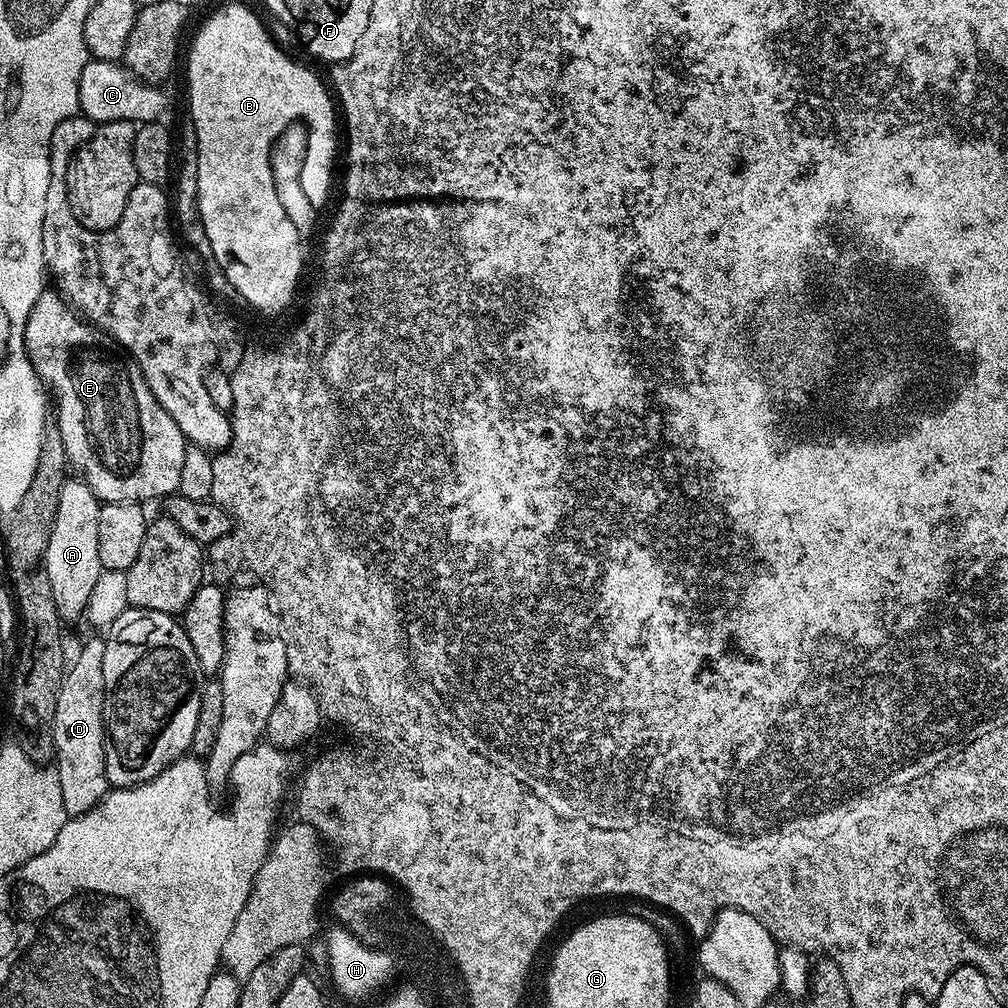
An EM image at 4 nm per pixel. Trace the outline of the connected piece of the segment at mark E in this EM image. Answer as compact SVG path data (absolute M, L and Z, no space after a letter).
M46 290L40 295L38 302L34 302L34 310L30 312L30 318L26 322L24 345L34 370L40 375L40 381L44 383L45 389L47 389L51 399L54 401L54 407L58 416L58 427L62 432L62 441L68 455L69 465L73 469L77 468L80 471L77 473L90 486L90 490L97 500L106 504L134 504L145 502L144 500L156 500L159 496L167 498L177 491L183 459L186 455L186 441L182 430L178 430L174 418L170 418L170 414L166 414L166 410L162 410L162 406L154 398L154 394L150 390L150 386L135 360L108 333L100 331L95 324L77 315L70 307L68 301L59 292Z

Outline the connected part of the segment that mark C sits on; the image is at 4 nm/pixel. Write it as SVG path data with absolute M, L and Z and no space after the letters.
M94 60L82 70L79 79L78 102L80 112L98 126L106 122L130 120L133 122L156 122L164 112L164 91L157 85L148 85L117 61Z

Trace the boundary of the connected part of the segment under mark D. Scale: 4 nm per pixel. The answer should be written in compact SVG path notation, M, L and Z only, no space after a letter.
M92 636L80 648L76 657L71 657L64 673L64 681L58 690L57 709L54 710L52 738L54 771L60 777L62 802L69 817L86 814L99 804L110 791L104 761L104 691L106 677L102 675L102 662L106 655L104 636Z

